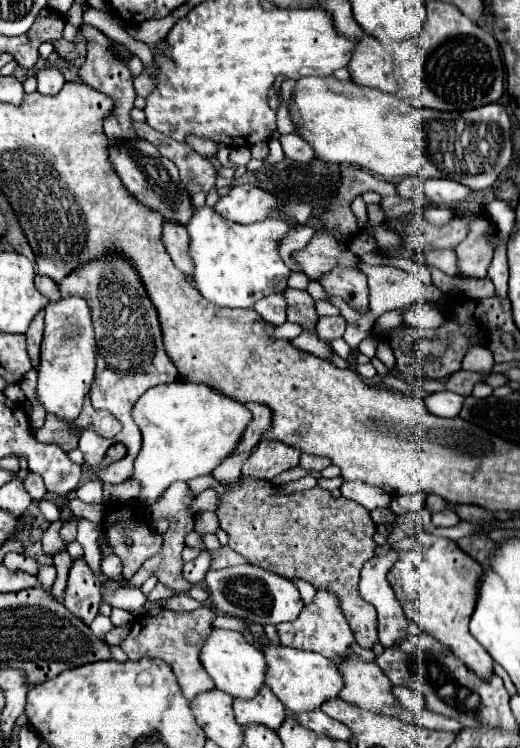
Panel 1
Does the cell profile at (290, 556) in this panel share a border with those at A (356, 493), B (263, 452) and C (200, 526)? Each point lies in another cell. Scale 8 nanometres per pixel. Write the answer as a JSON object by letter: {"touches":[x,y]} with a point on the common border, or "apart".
{"A":{"touches":[356,502]},"B":{"touches":[256,478]},"C":{"touches":[218,520]}}

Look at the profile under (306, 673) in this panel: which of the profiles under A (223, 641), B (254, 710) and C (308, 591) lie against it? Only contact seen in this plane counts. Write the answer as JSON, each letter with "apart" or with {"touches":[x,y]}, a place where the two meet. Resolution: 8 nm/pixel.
{"A":{"touches":[267,664]},"B":{"touches":[278,697]},"C":"apart"}

